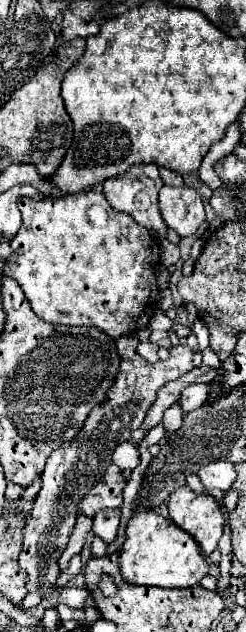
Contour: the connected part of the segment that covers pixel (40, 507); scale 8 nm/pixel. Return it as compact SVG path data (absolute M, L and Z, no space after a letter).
M128 334L117 340L115 346L121 356L117 378L109 388L107 398L101 404L97 404L97 408L91 410L77 436L51 452L45 470L41 474L43 488L35 498L33 520L29 520L29 528L25 528L25 548L21 550L21 568L29 572L35 590L39 590L43 598L59 598L69 608L81 610L87 598L87 590L85 588L61 590L53 588L51 584L59 578L57 560L63 554L69 536L73 532L73 526L77 522L77 500L81 500L81 492L85 492L85 488L89 488L89 484L93 484L93 480L97 480L97 476L105 472L105 468L111 464L111 454L117 448L117 444L129 440L131 432L143 424L147 410L155 402L157 390L163 384L193 370L193 352L189 350L189 346L173 346L169 352L169 360L165 362L159 360L151 364L135 352L139 343L136 334Z

